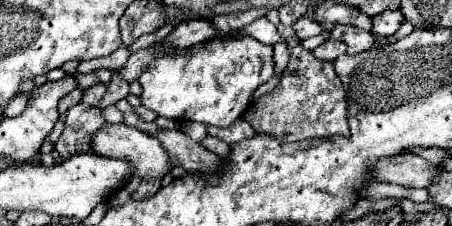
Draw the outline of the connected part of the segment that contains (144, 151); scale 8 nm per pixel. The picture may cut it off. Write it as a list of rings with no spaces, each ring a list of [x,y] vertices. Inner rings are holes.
[[[124,123],[120,125],[104,125],[96,135],[94,135],[94,151],[98,155],[104,155],[104,157],[112,157],[112,159],[122,159],[122,161],[130,161],[132,165],[132,177],[138,181],[136,185],[130,183],[126,187],[122,187],[110,201],[110,205],[122,205],[122,203],[128,203],[128,201],[140,201],[140,199],[148,199],[152,197],[158,189],[160,189],[160,183],[164,179],[164,175],[170,173],[170,155],[166,153],[166,149],[162,147],[162,143],[148,135],[148,133],[142,133],[134,127],[128,127]]]

